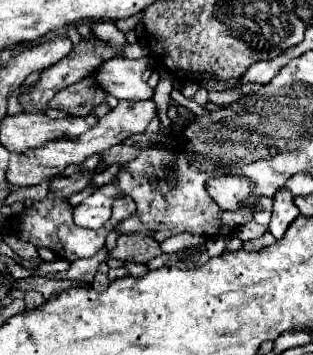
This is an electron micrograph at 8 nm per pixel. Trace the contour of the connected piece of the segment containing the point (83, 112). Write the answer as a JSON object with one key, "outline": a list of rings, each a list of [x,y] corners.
{"outline":[[[80,80],[64,90],[60,90],[50,102],[48,108],[66,112],[68,116],[88,116],[94,112],[94,106],[102,104],[106,98],[100,88],[92,88],[92,80]]]}

